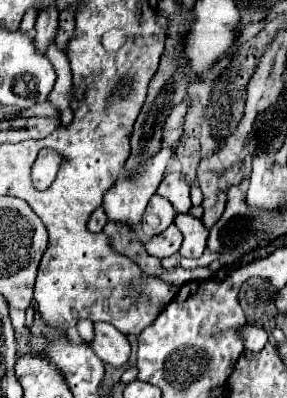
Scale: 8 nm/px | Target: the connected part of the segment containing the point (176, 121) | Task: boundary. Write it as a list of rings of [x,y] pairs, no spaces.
[[[187,102],[175,106],[165,122],[165,130],[163,130],[163,144],[175,148],[177,142],[179,142],[179,136],[181,136],[181,124],[183,124],[183,116],[185,116],[185,110],[187,110]]]

